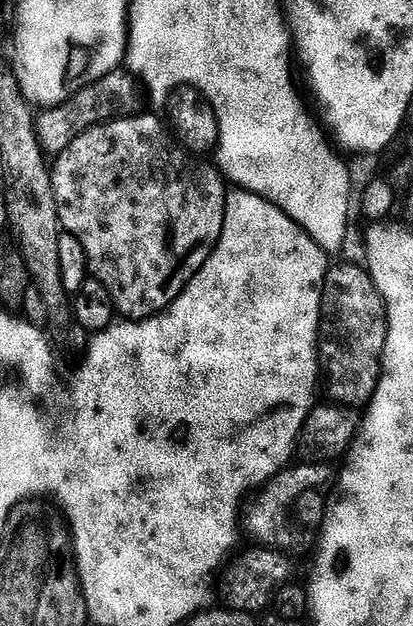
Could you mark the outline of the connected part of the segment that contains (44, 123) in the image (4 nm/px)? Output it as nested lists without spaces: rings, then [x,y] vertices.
[[[114,70],[98,75],[99,78],[94,84],[86,83],[84,86],[78,87],[69,99],[57,104],[54,108],[44,109],[36,117],[38,142],[45,154],[60,152],[76,136],[92,128],[94,124],[104,124],[106,120],[122,120],[124,116],[136,116],[142,111],[142,85],[133,72],[121,71]]]

